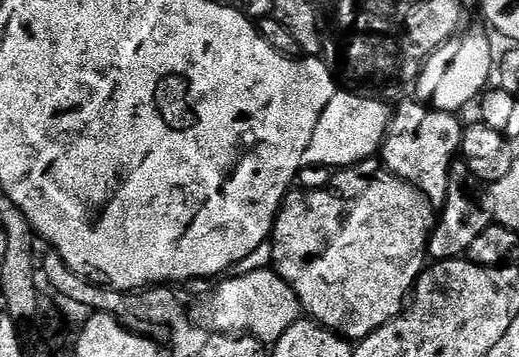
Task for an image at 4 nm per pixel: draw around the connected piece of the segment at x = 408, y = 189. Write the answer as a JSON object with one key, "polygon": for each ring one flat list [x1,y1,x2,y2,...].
{"polygon":[[368,160,360,162,357,166,348,166,340,169,339,174,324,190,299,190,295,188,288,193,283,200,283,206,279,209,279,214,275,217,275,228,269,239,269,258,273,263,275,273,280,274,288,284,295,290,295,295,299,297,302,309,320,326,327,327,328,330,338,334,340,338,348,340,362,340,368,338,377,328,389,324,393,319,398,318,408,305,409,299,415,288,415,281,425,269,425,261,428,257,427,244,431,241,431,231,433,229,433,207,416,186,410,186,408,182,403,182,396,174,388,172,387,167,379,160]]}

